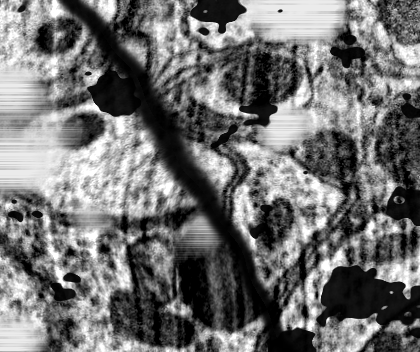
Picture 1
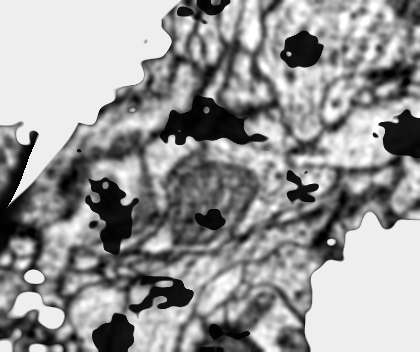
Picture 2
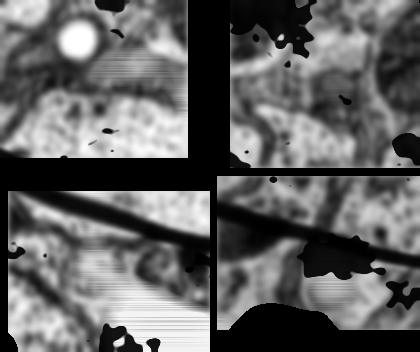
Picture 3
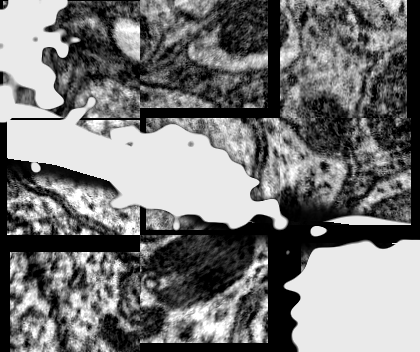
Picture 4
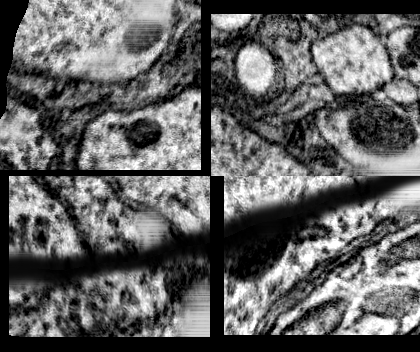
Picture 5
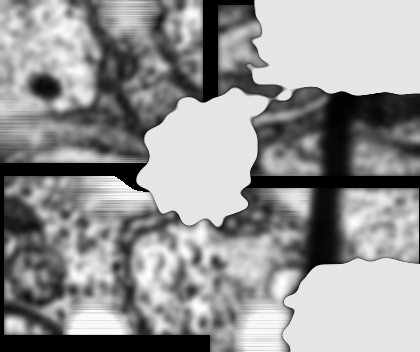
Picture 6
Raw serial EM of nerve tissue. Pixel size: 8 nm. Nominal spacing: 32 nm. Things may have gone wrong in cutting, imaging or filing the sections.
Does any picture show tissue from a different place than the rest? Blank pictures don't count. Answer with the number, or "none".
2

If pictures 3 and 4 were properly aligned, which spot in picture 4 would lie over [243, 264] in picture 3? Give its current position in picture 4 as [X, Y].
[191, 313]

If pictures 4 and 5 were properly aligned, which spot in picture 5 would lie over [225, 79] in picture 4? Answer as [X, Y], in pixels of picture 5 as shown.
[342, 168]

